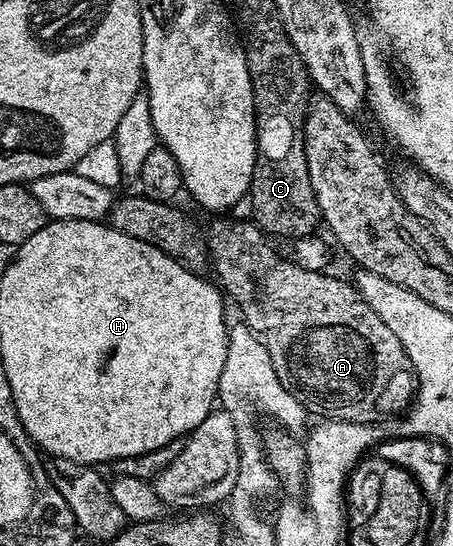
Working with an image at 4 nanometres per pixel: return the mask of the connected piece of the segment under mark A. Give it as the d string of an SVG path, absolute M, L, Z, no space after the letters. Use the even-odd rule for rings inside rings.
M230 218L211 219L214 221L207 228L204 228L208 260L212 268L214 264L214 272L218 275L216 280L221 291L229 299L231 296L238 303L238 308L242 311L241 319L258 335L264 350L268 350L268 358L272 358L272 366L276 366L276 378L280 378L280 386L284 386L284 390L288 390L288 394L292 394L292 398L296 398L296 402L304 405L311 417L318 416L314 418L321 418L323 421L343 420L349 424L377 424L387 418L394 418L405 413L414 399L416 373L410 366L410 359L406 356L404 346L400 346L400 338L396 338L396 334L392 334L392 330L388 330L388 326L384 326L384 322L380 322L380 314L376 314L376 310L372 310L372 306L368 306L368 302L364 302L364 298L358 293L357 287L351 281L349 284L346 280L337 280L334 276L325 276L322 272L313 272L315 270L313 267L295 264L293 259L286 257L285 260L284 257L277 256L274 253L273 246L269 244L271 241L267 239L253 219L245 218L246 220L234 221L226 219Z

